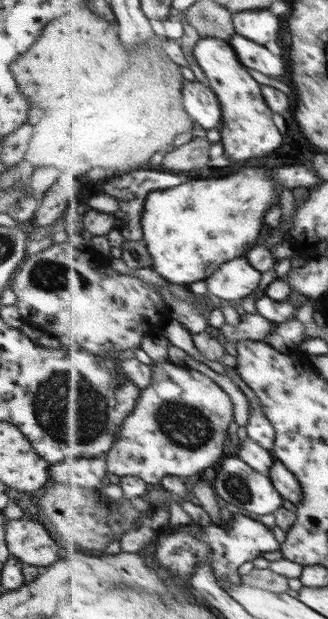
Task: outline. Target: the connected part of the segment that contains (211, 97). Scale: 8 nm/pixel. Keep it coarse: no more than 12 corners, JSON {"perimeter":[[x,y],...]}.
{"perimeter":[[185,81],[184,104],[204,129],[221,127],[222,104],[207,85]]}

